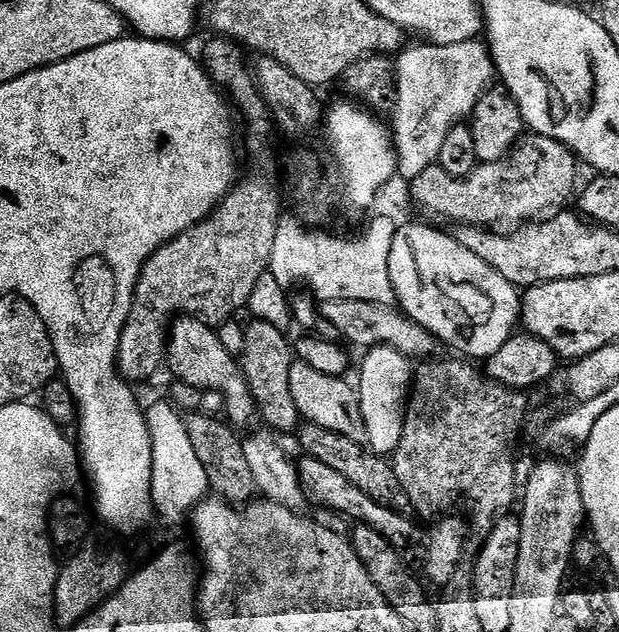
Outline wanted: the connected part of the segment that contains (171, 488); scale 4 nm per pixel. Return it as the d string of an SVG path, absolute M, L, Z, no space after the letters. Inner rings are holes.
M155 405L152 409L148 408L146 414L153 443L151 494L156 514L167 521L179 521L183 516L184 520L208 496L205 468L201 467L201 462L197 459L184 418L177 412L175 405Z

